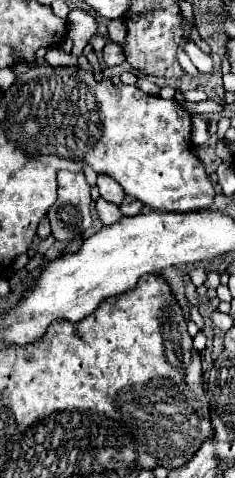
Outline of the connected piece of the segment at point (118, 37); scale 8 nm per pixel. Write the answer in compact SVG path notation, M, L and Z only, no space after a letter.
M114 19L108 23L108 35L114 43L120 43L124 47L124 39L126 39L126 27L122 19Z

